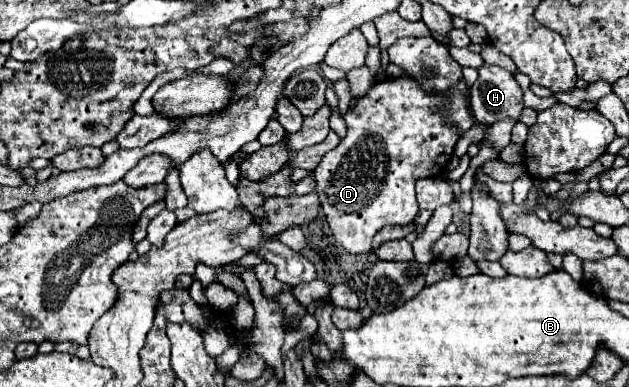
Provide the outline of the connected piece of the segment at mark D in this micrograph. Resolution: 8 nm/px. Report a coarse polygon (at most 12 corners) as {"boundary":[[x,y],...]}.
{"boundary":[[407,74],[347,110],[315,190],[347,252],[415,220],[475,124],[465,80]]}

